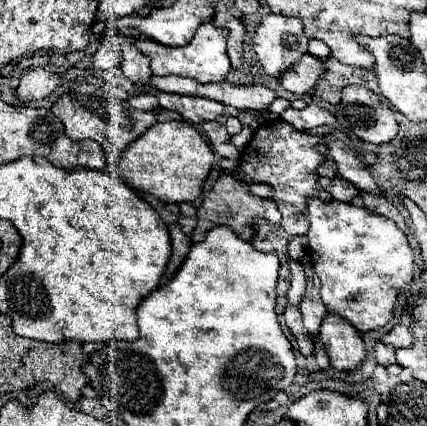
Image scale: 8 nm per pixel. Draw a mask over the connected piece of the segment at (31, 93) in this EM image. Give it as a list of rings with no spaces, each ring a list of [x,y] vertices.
[[[28,68],[24,70],[24,76],[20,78],[20,86],[16,88],[16,96],[22,102],[30,100],[40,100],[50,96],[58,86],[66,84],[66,76],[54,74],[46,68]]]

